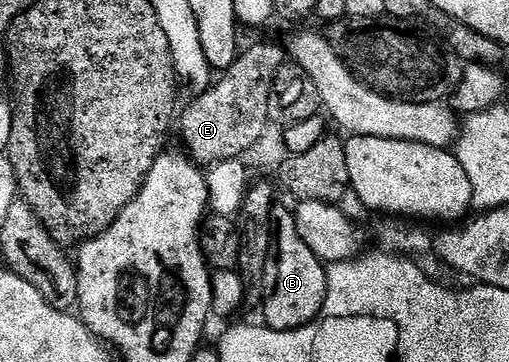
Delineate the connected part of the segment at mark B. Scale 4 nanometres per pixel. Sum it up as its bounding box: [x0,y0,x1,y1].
[263,207,327,333]

